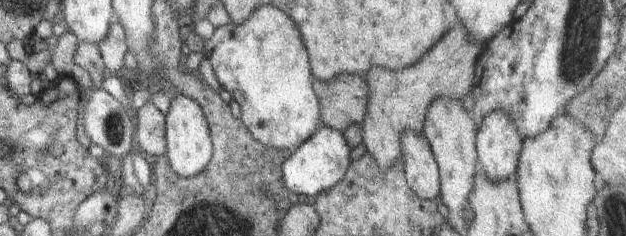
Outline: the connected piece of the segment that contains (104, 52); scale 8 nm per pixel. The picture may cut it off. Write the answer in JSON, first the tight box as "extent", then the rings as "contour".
{"extent":[98,21,128,75],"contour":[[[113,21],[110,24],[107,36],[98,43],[98,49],[107,73],[124,75],[124,58],[128,51],[128,41],[119,22]]]}

